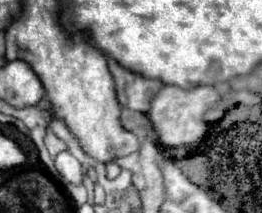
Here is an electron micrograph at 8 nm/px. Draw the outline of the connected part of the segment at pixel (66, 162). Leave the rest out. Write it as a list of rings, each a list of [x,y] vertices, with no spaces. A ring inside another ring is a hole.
[[[61,151],[57,157],[55,157],[55,169],[71,183],[81,183],[83,181],[83,169],[81,169],[81,163],[69,153],[69,151]]]

